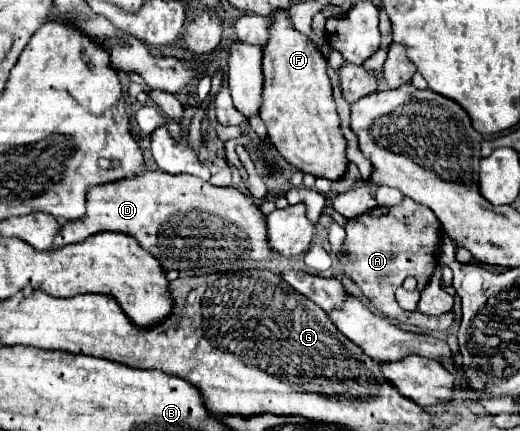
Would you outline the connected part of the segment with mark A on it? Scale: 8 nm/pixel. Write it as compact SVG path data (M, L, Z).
M404 199L396 207L374 207L346 223L344 251L336 255L344 275L348 275L370 301L370 305L400 323L404 323L404 311L396 303L394 291L406 277L430 279L436 267L436 247L440 241L440 221L432 209Z

